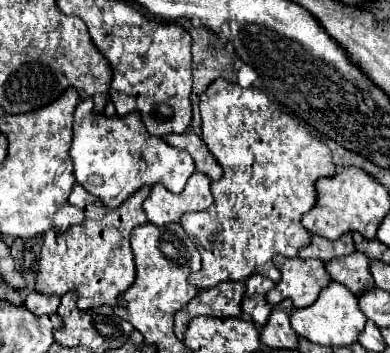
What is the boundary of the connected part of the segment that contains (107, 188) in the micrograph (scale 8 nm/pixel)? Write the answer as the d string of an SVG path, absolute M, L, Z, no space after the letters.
M90 98L82 100L74 112L74 140L70 156L74 162L76 182L112 210L144 186L162 184L166 190L180 194L194 172L192 156L184 150L172 148L162 138L148 134L140 114L134 112L128 116L106 118L92 112Z

